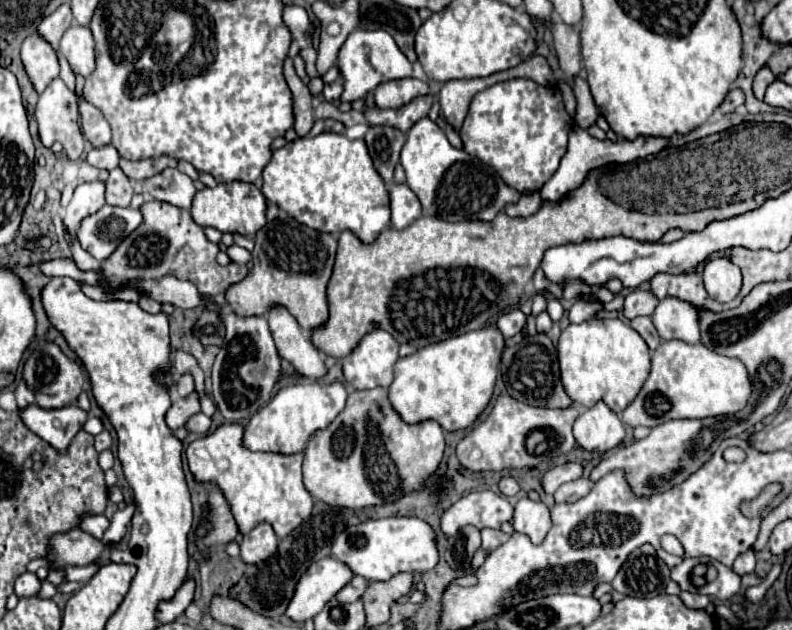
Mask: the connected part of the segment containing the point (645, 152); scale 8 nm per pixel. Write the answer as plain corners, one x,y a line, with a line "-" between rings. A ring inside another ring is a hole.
573,126
573,130
569,132
569,152
561,158
561,164
557,168
557,172
543,184
543,188
539,190
541,198
547,202
559,202
565,194
569,194
571,190
579,188
591,170
601,168
601,166
609,166
609,164
617,164
617,166
625,166
629,162
635,162
639,158
647,158
651,154
657,154
661,150
661,146
665,146
665,138
637,138
633,142
629,140
617,140
615,144
609,140
597,140
593,136
587,134
587,130
581,130
579,126

